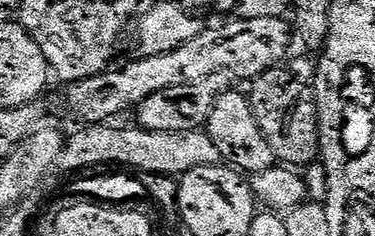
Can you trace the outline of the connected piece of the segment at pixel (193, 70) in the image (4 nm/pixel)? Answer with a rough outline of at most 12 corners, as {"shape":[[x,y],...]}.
{"shape":[[237,17],[71,87],[81,123],[225,73],[255,80],[292,42],[284,18]]}

